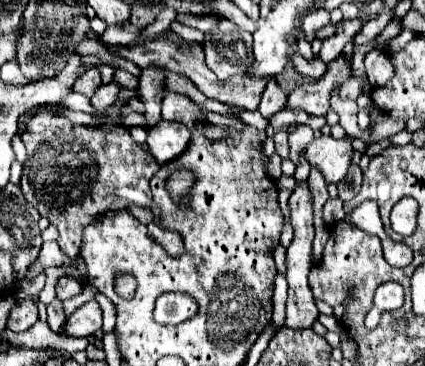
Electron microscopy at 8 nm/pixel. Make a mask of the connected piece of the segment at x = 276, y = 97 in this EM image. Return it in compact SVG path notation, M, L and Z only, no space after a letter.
M269 79L267 81L267 87L263 91L261 105L259 105L261 115L269 119L273 113L277 113L277 111L283 109L283 103L287 103L287 91L281 89L275 79Z

